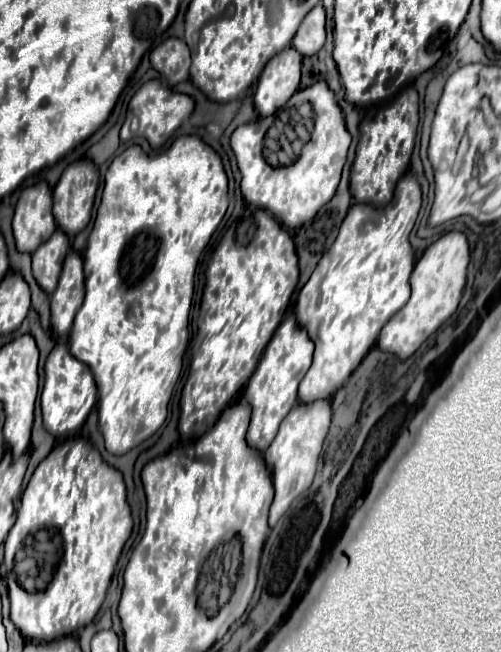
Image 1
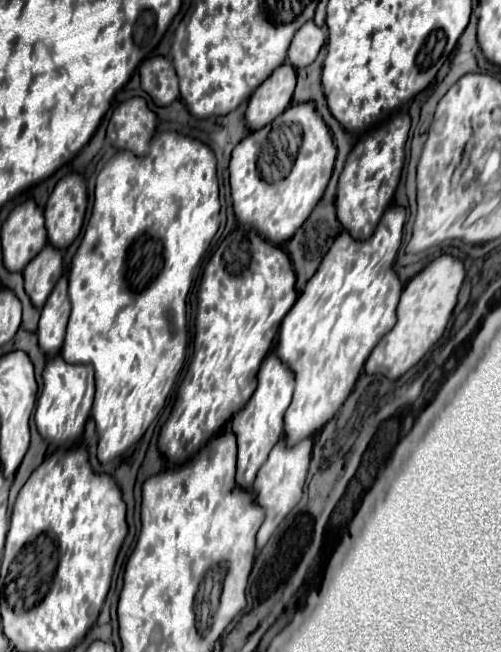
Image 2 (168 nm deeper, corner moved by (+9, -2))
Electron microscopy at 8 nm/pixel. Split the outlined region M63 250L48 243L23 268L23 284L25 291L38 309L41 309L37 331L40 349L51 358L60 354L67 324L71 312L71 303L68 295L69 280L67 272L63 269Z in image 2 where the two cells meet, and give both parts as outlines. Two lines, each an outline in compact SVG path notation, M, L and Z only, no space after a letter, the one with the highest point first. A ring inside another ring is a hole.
M48 243L29 261L23 268L23 284L25 291L38 309L42 310L43 304L50 296L52 288L58 282L63 269L63 250Z
M64 271L43 304L37 331L40 349L51 358L60 354L71 312L68 295L69 280Z

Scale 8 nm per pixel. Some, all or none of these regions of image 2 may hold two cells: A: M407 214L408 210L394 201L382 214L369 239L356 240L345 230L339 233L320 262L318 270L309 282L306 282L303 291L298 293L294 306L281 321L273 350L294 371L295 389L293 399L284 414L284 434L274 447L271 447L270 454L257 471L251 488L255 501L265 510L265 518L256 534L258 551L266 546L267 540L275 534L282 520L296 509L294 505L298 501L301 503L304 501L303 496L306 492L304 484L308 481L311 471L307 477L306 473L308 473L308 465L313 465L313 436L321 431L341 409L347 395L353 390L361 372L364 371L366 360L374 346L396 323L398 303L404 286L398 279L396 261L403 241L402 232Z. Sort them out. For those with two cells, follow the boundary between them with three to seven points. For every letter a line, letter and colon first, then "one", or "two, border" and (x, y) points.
A: two, border (284, 434), (285, 440), (290, 445), (308, 434), (313, 435)

